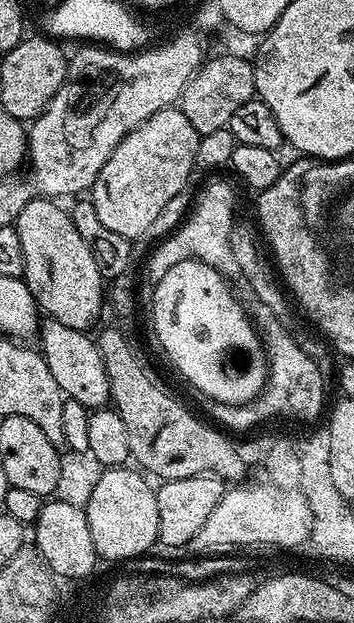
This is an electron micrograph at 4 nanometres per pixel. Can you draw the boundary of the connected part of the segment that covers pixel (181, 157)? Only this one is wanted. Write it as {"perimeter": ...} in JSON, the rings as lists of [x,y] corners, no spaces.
{"perimeter":[[[167,107],[164,111],[153,113],[137,129],[130,131],[123,140],[113,149],[109,161],[101,166],[100,173],[97,174],[96,181],[89,190],[89,198],[93,209],[97,209],[100,221],[113,233],[121,233],[121,237],[132,241],[146,236],[149,225],[173,197],[184,194],[187,178],[191,171],[196,170],[195,158],[197,157],[197,145],[199,144],[199,134],[193,125],[189,125],[189,117],[175,107]]]}

